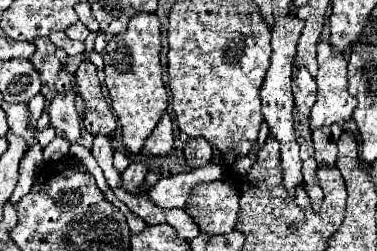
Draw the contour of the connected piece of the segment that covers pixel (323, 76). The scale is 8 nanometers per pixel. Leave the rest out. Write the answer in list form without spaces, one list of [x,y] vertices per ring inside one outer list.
[[[322,41],[317,45],[317,61],[318,96],[310,112],[310,126],[318,130],[330,124],[346,124],[356,108],[356,98],[346,88],[346,58],[332,52],[329,41]]]

